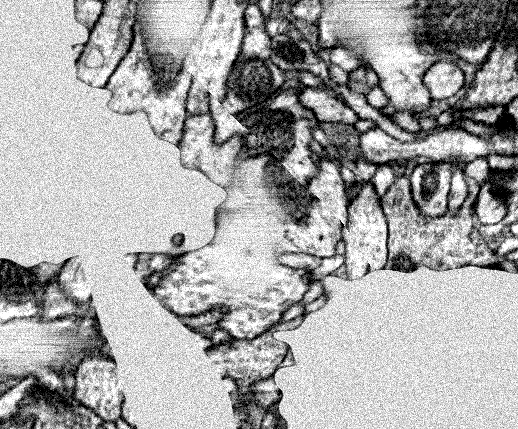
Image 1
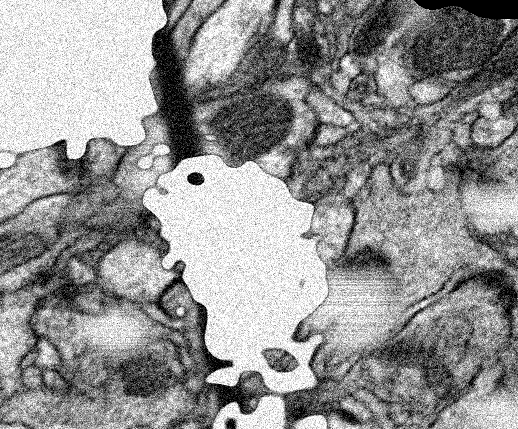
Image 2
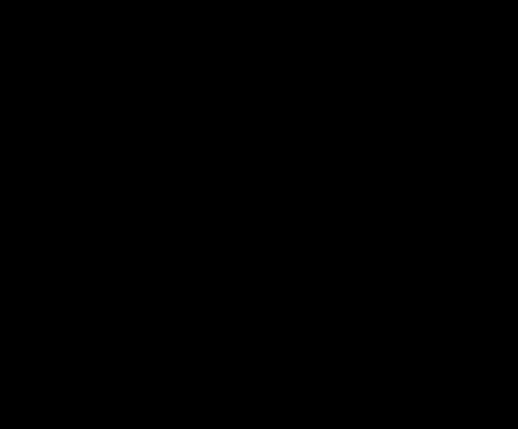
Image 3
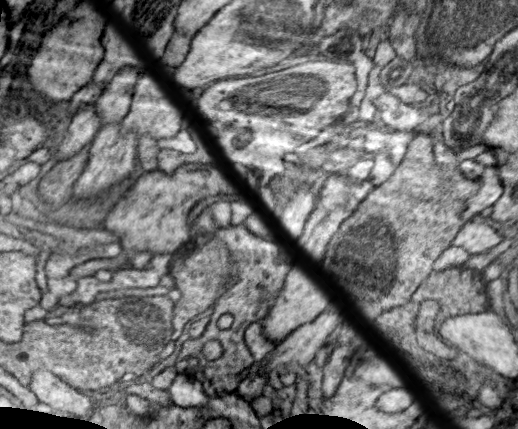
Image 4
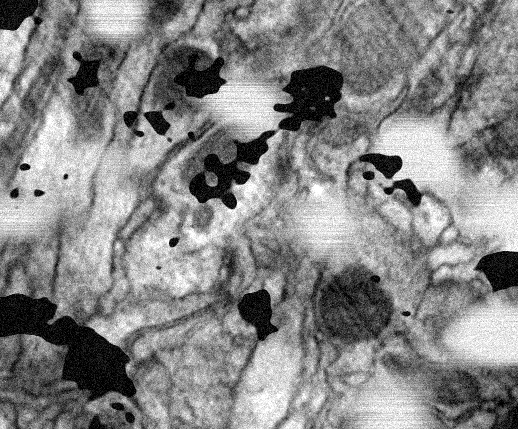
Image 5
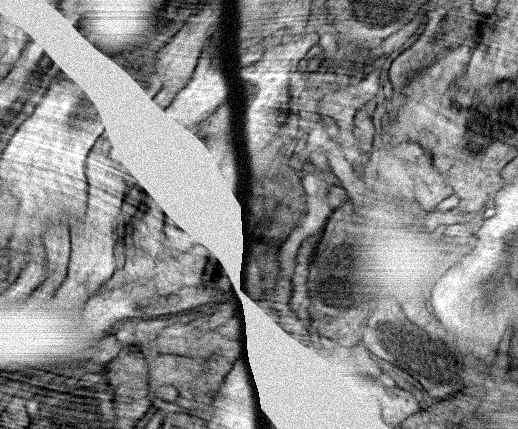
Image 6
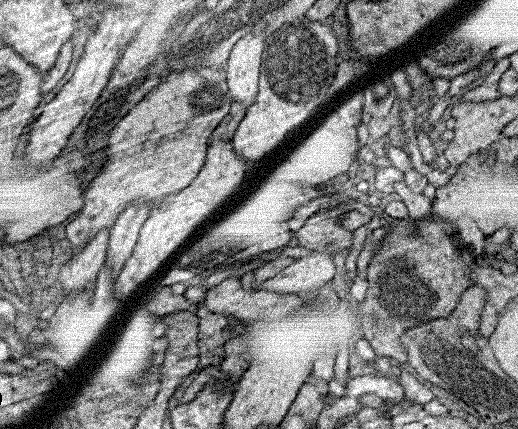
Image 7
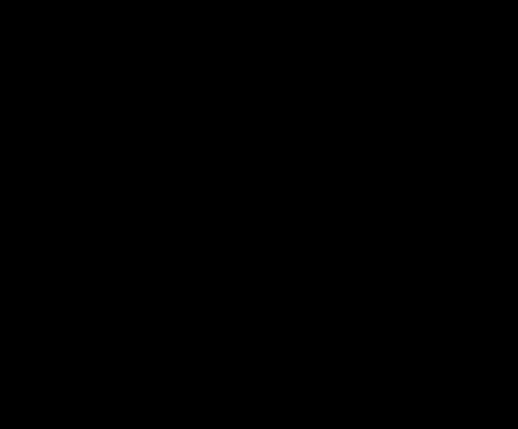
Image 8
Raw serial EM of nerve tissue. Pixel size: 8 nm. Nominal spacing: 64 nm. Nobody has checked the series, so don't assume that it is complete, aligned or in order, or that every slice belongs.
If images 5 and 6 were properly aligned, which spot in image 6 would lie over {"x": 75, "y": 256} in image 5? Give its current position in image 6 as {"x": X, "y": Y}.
{"x": 85, "y": 237}

